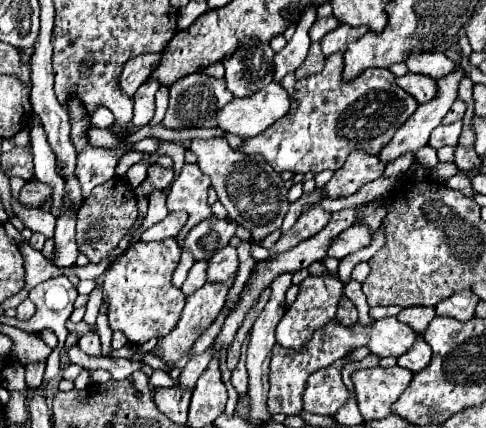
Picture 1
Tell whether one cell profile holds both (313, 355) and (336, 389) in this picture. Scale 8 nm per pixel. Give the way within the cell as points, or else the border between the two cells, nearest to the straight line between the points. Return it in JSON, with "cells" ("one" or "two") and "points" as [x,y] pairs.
{"cells":"two","points":[[303,409],[302,396],[307,379],[315,371],[333,364],[336,360],[348,354]]}

